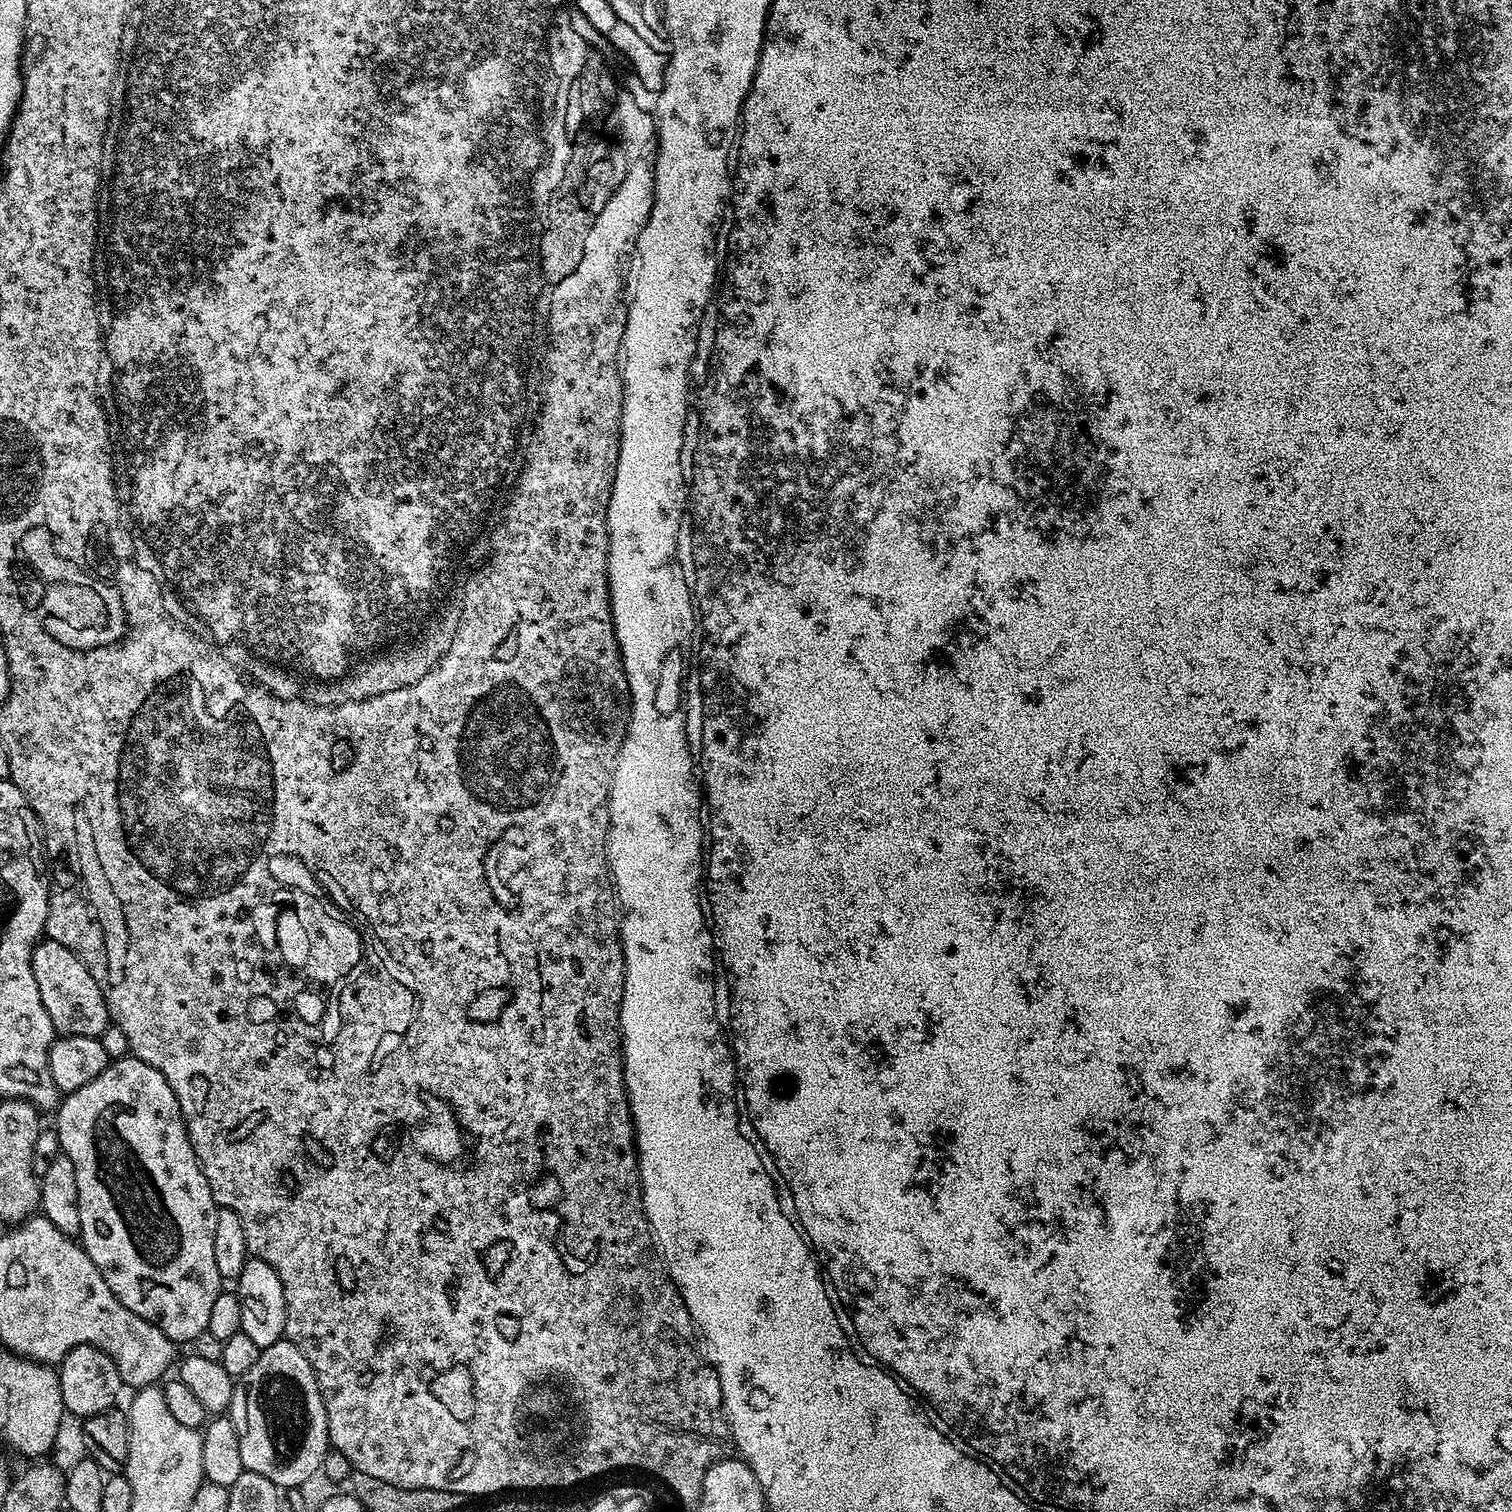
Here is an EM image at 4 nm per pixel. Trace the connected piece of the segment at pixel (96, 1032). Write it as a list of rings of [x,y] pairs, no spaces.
[[[44,938],[32,951],[32,969],[34,982],[38,982],[38,994],[42,994],[42,1006],[50,1014],[53,1029],[60,1036],[94,1036],[99,1037],[110,1026],[106,1002],[98,982],[94,982],[88,967],[62,942]]]

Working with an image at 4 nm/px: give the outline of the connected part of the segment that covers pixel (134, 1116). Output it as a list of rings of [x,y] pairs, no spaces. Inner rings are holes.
[[[129,1054],[107,1064],[102,1074],[98,1074],[94,1082],[86,1082],[82,1090],[67,1093],[55,1109],[54,1115],[56,1115],[54,1127],[60,1139],[61,1153],[68,1156],[70,1162],[74,1162],[74,1178],[78,1178],[78,1214],[80,1215],[78,1240],[84,1253],[90,1258],[90,1262],[94,1262],[94,1266],[98,1266],[102,1278],[106,1278],[106,1286],[110,1286],[114,1298],[118,1298],[118,1302],[122,1302],[126,1310],[158,1326],[158,1330],[162,1330],[162,1334],[166,1334],[166,1338],[170,1338],[173,1342],[196,1340],[198,1334],[208,1331],[210,1309],[214,1307],[214,1301],[218,1299],[218,1294],[222,1291],[218,1266],[214,1263],[214,1226],[218,1205],[212,1196],[206,1174],[200,1167],[198,1158],[192,1149],[188,1128],[184,1124],[184,1115],[180,1112],[174,1090],[170,1090],[166,1078],[162,1078],[162,1074],[154,1070],[154,1066]]]

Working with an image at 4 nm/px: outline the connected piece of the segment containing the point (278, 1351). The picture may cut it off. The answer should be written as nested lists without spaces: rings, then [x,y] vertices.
[[[282,1338],[278,1342],[274,1342],[269,1348],[260,1349],[258,1362],[254,1362],[254,1367],[250,1370],[246,1370],[246,1374],[239,1377],[238,1383],[232,1389],[230,1419],[234,1422],[234,1430],[238,1430],[238,1447],[240,1453],[242,1453],[242,1466],[245,1472],[262,1474],[262,1478],[270,1478],[270,1482],[274,1482],[282,1490],[287,1490],[289,1488],[300,1488],[304,1486],[304,1483],[306,1483],[315,1472],[317,1474],[321,1471],[323,1460],[326,1458],[330,1449],[326,1406],[322,1402],[322,1394],[320,1393],[320,1387],[316,1381],[316,1375],[310,1366],[310,1362],[306,1358],[306,1354],[302,1354],[302,1350],[298,1350],[298,1346],[294,1346],[287,1338]]]

